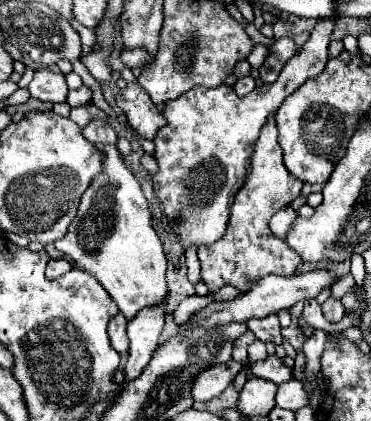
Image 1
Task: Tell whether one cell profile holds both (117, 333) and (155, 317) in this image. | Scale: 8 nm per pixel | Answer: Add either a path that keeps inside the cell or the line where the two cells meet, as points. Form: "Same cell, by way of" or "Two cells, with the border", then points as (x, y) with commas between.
Two cells, with the border (128, 321), (127, 336), (130, 340), (128, 353)

